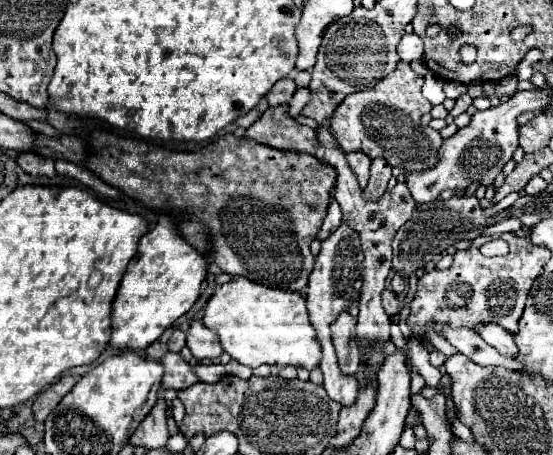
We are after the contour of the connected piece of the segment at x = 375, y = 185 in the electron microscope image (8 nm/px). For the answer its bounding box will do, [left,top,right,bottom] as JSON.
[364,157,392,199]

